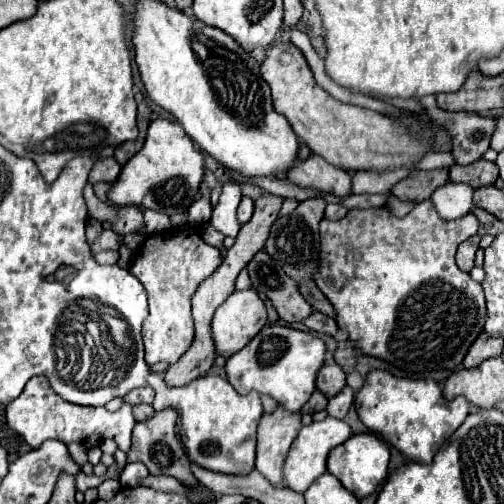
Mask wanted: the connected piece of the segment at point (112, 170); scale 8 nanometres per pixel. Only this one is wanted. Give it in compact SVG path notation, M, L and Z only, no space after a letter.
M99 158L95 160L91 174L89 174L89 182L113 182L121 172L121 166L117 164L115 158Z

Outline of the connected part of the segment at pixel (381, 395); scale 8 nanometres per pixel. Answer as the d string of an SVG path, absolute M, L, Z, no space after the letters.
M375 368L367 374L363 388L355 392L355 408L361 422L391 442L407 460L429 464L441 444L463 424L471 404L463 396L445 400L433 380L397 378L387 370Z

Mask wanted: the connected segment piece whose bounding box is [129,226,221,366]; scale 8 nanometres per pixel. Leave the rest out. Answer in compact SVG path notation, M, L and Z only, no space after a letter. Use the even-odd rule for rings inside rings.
M185 226L181 230L165 230L147 236L129 272L145 286L149 296L149 316L143 322L145 362L175 364L193 342L191 298L199 284L209 278L221 264L221 254L201 238L201 226ZM189 228L189 230L187 230Z

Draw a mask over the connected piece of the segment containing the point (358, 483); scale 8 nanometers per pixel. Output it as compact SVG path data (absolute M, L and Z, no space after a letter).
M353 434L353 440L345 440L341 448L333 448L333 452L329 452L327 472L339 478L341 484L357 498L365 498L387 480L387 466L389 466L389 446L381 438L373 434Z

